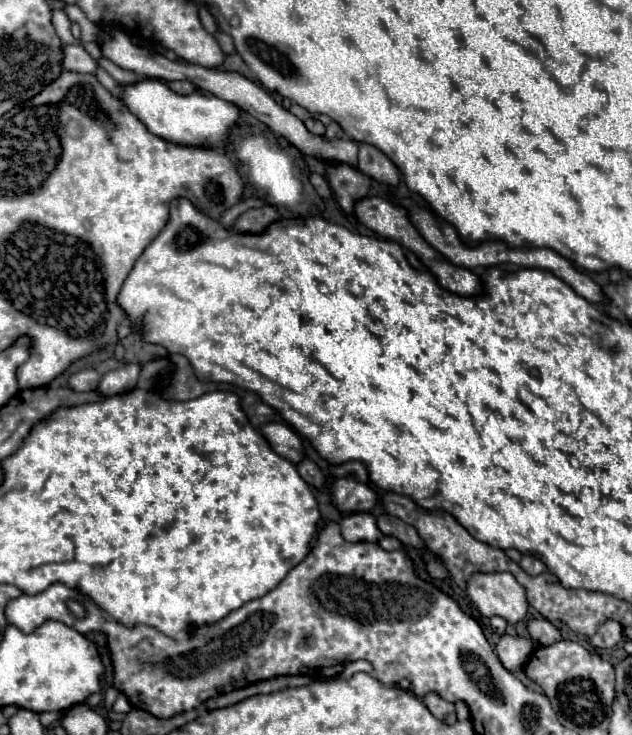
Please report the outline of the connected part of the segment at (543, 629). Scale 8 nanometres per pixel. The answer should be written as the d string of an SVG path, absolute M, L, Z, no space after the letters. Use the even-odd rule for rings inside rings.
M530 618L528 620L528 632L536 644L544 644L544 646L562 638L560 632L546 618Z

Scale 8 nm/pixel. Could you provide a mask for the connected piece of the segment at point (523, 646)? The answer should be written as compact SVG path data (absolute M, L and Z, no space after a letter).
M502 634L496 644L496 654L498 654L500 662L506 666L506 670L510 670L510 672L522 670L524 664L528 662L532 650L534 650L534 642L530 638L512 636L512 634Z

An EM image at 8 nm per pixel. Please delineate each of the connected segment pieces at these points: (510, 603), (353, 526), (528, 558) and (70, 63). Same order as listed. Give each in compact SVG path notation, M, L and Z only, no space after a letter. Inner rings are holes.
M476 572L468 578L466 594L482 616L502 616L516 624L528 612L526 592L510 572Z
M348 514L340 522L340 530L348 542L376 542L382 536L372 514Z
M524 554L524 556L522 556L522 560L520 560L520 568L522 568L524 572L528 572L530 576L538 576L538 574L542 574L542 572L546 570L544 562L542 562L540 558L532 556L532 554Z
M64 44L62 46L62 68L84 72L84 74L94 74L96 62L90 58L90 54L80 44Z

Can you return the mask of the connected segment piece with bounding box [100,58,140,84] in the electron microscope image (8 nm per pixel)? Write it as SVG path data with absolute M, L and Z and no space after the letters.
M100 58L100 66L106 68L106 72L108 72L118 84L128 84L128 82L136 82L136 80L140 80L140 76L136 76L134 72L122 70L120 66L116 66L114 62L110 62L110 60L106 60L106 58Z

